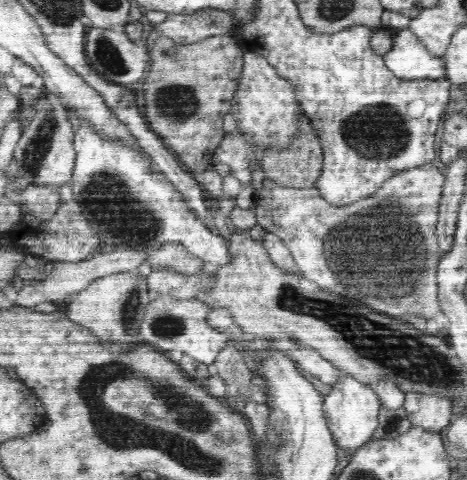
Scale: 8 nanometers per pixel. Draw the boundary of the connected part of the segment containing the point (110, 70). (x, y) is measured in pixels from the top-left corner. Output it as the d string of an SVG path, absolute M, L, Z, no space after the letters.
M90 27L87 29L87 38L84 42L88 62L92 64L92 68L104 76L110 82L116 84L132 84L140 78L144 78L144 74L149 70L150 55L148 55L148 47L142 42L132 41L122 29L107 29Z

